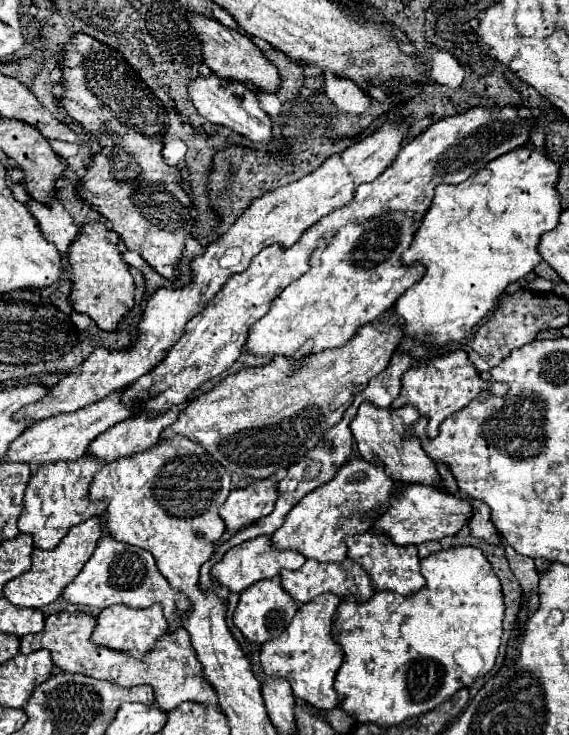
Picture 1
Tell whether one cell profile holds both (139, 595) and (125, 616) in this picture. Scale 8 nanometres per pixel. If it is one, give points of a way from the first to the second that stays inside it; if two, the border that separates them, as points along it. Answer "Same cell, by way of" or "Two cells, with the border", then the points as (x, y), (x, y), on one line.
Two cells, with the border (102, 610), (116, 604), (126, 605), (133, 609), (148, 609), (153, 605), (160, 605), (163, 608), (170, 632)

